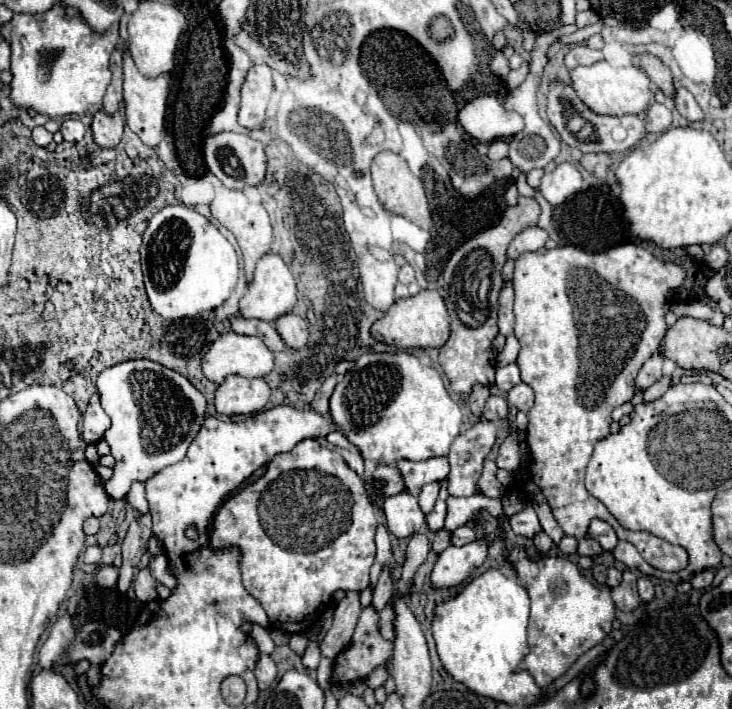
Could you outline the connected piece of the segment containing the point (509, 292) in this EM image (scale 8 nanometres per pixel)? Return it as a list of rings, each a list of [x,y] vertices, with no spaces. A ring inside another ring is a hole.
[[[505,281],[499,293],[499,331],[503,335],[513,333],[513,281]]]

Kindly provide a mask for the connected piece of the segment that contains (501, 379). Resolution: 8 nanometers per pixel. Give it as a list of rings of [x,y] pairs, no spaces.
[[[511,363],[511,365],[505,365],[505,367],[499,367],[497,369],[497,377],[495,377],[495,385],[501,389],[501,391],[509,391],[513,385],[521,383],[521,375],[519,375],[519,367],[517,363]]]

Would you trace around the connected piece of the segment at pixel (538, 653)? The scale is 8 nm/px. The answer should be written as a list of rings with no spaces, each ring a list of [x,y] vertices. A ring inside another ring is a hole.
[[[513,547],[509,563],[515,567],[517,577],[523,581],[531,599],[531,619],[527,629],[529,655],[521,663],[521,671],[529,671],[535,683],[545,689],[591,647],[601,643],[611,633],[615,619],[615,603],[609,587],[593,585],[579,571],[575,563],[565,557],[529,559],[525,547]]]

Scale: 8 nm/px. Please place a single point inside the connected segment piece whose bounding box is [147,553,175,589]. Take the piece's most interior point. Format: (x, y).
(157, 565)

